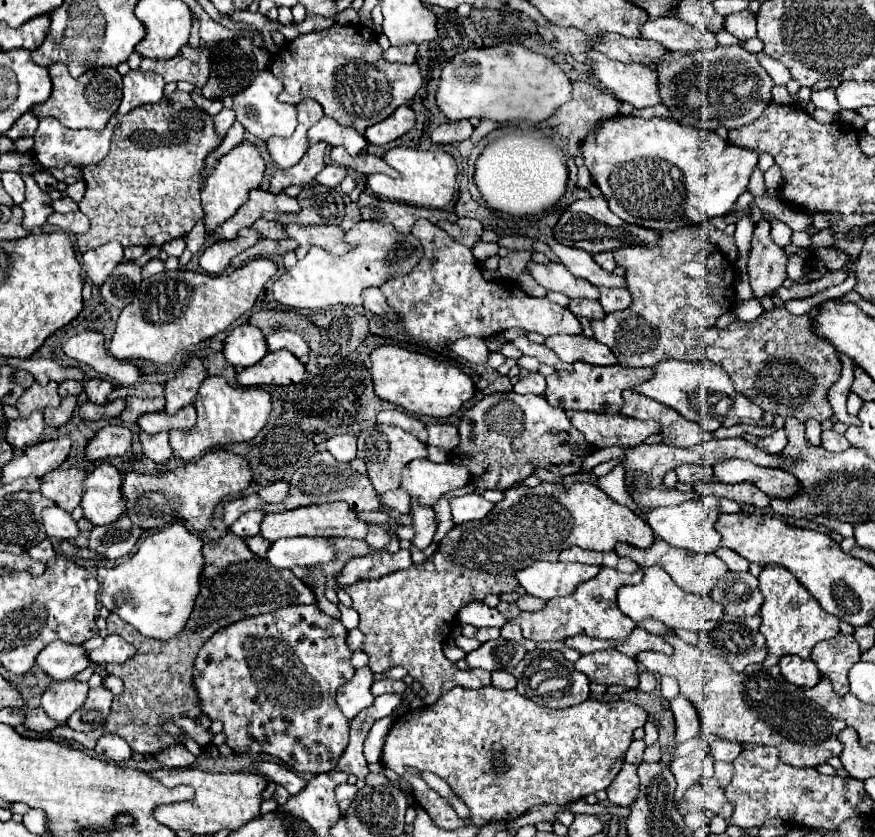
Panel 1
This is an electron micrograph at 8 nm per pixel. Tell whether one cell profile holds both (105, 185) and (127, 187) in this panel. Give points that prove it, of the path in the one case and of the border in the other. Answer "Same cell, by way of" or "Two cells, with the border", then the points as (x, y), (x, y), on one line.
Same cell, by way of (116, 188)

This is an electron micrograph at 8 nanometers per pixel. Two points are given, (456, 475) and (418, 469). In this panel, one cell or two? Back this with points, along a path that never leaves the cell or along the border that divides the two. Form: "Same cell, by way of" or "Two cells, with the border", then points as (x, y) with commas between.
Same cell, by way of (437, 474)

